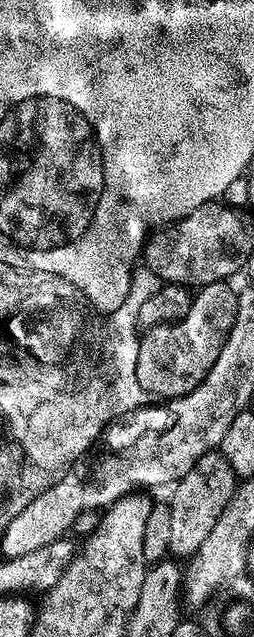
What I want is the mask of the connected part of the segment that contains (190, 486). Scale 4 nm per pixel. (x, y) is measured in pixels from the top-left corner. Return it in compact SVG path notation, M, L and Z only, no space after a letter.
M206 453L193 463L193 467L181 480L175 482L170 490L169 504L169 553L172 558L190 559L205 543L209 531L213 531L217 519L221 519L221 511L229 503L237 488L235 472L229 467L222 453Z

